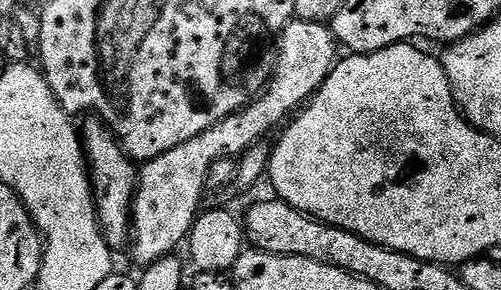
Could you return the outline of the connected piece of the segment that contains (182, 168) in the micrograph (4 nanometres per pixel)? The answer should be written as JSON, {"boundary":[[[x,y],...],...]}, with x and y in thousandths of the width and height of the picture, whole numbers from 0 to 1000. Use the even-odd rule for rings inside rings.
{"boundary":[[[597,66],[575,72],[547,155],[543,262],[537,266],[523,317],[495,359],[491,376],[477,376],[473,390],[463,390],[451,410],[427,424],[427,438],[403,452],[403,466],[387,466],[387,479],[371,479],[371,493],[347,507],[347,521],[331,521],[277,572],[271,666],[263,679],[259,876],[263,872],[265,893],[279,910],[279,921],[305,914],[315,893],[349,876],[351,855],[357,845],[361,855],[373,834],[375,803],[383,793],[383,772],[391,766],[395,724],[401,717],[399,690],[411,676],[407,634],[417,576],[435,562],[435,548],[485,541],[493,514],[503,514],[511,497],[525,490],[527,469],[541,445],[573,421],[593,379],[613,362],[643,300],[647,276],[663,255],[663,234],[671,228],[675,207],[671,169],[675,172],[673,134],[649,76]]]}

